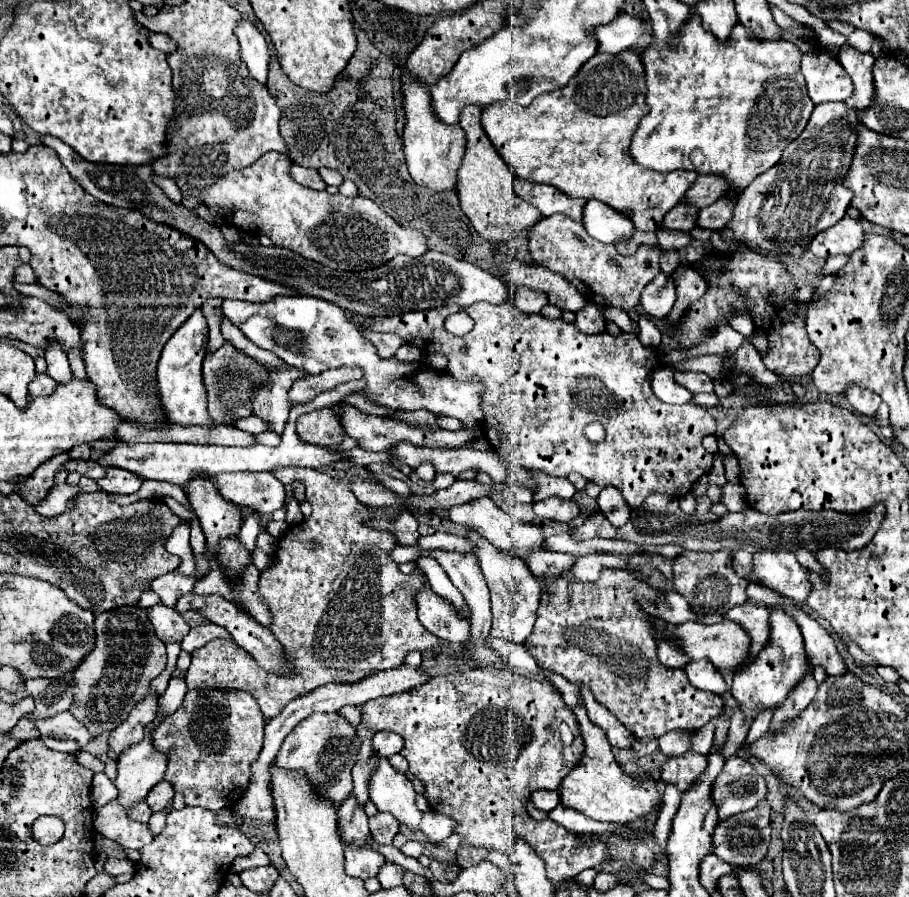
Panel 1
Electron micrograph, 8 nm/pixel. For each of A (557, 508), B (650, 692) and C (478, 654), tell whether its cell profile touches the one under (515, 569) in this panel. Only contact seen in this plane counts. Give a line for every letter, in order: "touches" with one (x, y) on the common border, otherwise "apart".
A: apart
B: touches (536, 616)
C: touches (488, 590)

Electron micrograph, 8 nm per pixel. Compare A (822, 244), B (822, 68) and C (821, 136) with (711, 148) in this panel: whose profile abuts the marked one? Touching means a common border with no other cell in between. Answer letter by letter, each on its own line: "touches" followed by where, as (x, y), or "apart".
A: apart
B: touches (805, 81)
C: touches (781, 153)

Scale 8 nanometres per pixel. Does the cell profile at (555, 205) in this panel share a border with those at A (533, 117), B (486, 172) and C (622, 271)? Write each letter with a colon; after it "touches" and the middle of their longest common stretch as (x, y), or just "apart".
A: touches (552, 185)
B: touches (524, 199)
C: touches (564, 214)

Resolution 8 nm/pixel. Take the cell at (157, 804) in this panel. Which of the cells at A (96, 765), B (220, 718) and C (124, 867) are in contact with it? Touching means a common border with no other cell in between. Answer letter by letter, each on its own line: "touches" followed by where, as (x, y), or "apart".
A: apart
B: touches (170, 783)
C: apart

